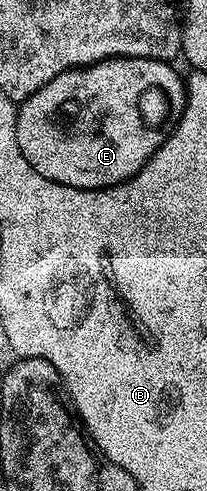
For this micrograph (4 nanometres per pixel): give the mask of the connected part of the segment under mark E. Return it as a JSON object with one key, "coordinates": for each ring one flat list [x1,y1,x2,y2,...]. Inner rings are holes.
{"coordinates":[[108,58,90,66,79,66,75,70,68,70,55,76,55,80,43,84,39,92,35,92,17,106,19,148,27,164,31,164,31,168,35,168,35,172,39,172,47,180,80,190,105,190,108,186,126,182,128,178,140,172,143,164,147,164,147,160,151,160,151,156,165,143,167,136,176,128,177,121,183,116,185,99,185,78,177,75,176,68,169,62,160,62,154,58]]}

